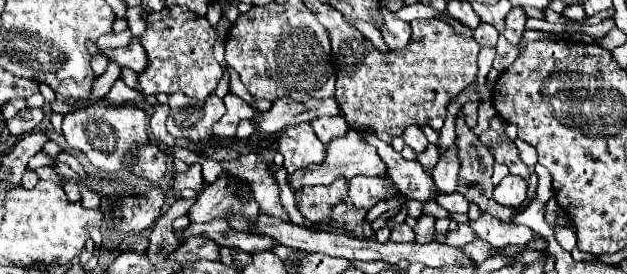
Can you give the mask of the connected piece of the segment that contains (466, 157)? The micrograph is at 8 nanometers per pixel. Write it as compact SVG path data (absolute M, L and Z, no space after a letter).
M459 106L459 114L457 114L457 120L455 120L455 132L457 132L457 140L455 140L455 146L459 148L459 158L461 158L461 180L459 180L459 192L465 194L467 200L475 202L483 212L489 212L491 216L499 218L501 222L513 222L517 214L523 212L523 206L511 210L511 208L505 208L505 206L499 206L499 202L495 202L493 198L493 156L491 152L487 150L485 144L479 142L479 138L471 132L471 128L467 126L465 122L465 114L463 114L463 106Z

